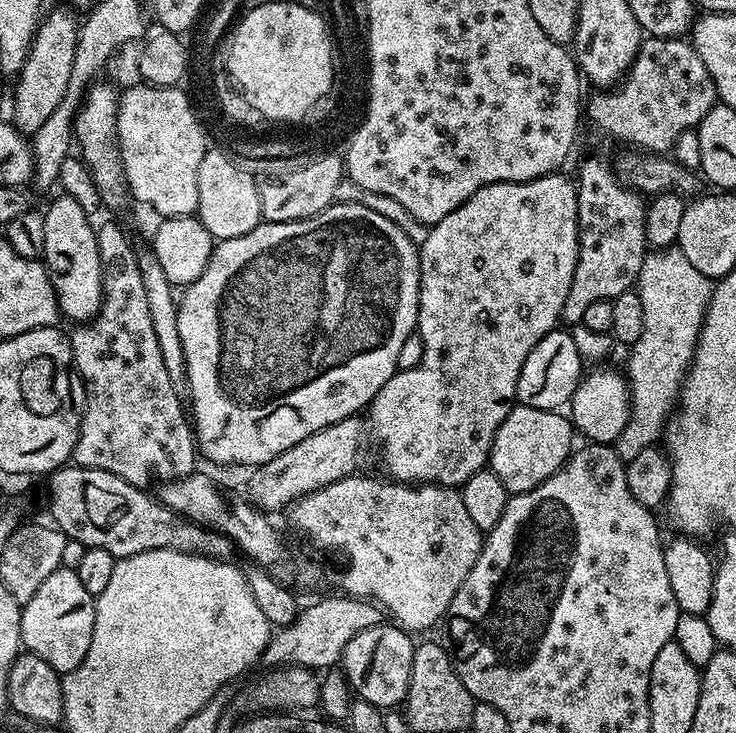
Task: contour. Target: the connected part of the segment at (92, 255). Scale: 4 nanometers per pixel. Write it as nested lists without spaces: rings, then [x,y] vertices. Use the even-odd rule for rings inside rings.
[[[63,194],[49,206],[43,209],[42,215],[46,222],[46,246],[42,263],[48,269],[48,277],[56,291],[56,301],[60,304],[60,311],[65,317],[76,320],[72,322],[87,322],[100,311],[100,304],[104,301],[104,264],[98,256],[98,238],[96,228],[91,224],[90,214],[74,202],[74,198]]]

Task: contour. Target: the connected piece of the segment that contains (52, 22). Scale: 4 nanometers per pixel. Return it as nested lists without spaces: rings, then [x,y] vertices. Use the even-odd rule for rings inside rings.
[[[56,8],[40,21],[36,39],[15,81],[16,93],[12,96],[12,116],[17,128],[25,134],[33,134],[46,122],[46,118],[57,109],[69,85],[70,70],[73,69],[76,43],[79,42],[81,21],[68,8]]]

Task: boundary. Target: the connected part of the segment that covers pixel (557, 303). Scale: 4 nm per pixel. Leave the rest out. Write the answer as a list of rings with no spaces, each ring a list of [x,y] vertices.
[[[553,174],[551,176],[539,176],[536,180],[530,182],[506,182],[505,184],[491,184],[482,190],[478,190],[478,194],[474,194],[462,206],[458,206],[458,210],[454,210],[450,214],[446,214],[446,218],[442,218],[436,224],[431,225],[428,229],[428,237],[424,244],[419,245],[420,250],[420,319],[418,321],[418,331],[422,338],[422,346],[424,353],[422,354],[422,362],[418,366],[414,366],[414,370],[406,370],[405,372],[396,371],[390,378],[390,382],[386,382],[386,386],[382,386],[382,390],[378,390],[378,394],[372,399],[372,403],[366,412],[367,423],[380,431],[380,440],[384,443],[384,468],[389,477],[397,482],[405,484],[442,484],[445,486],[462,486],[471,478],[475,472],[485,471],[488,464],[488,451],[492,448],[494,442],[494,434],[498,434],[498,426],[502,426],[502,422],[506,418],[506,414],[510,414],[510,410],[514,407],[516,400],[516,387],[518,386],[518,378],[522,374],[522,366],[526,362],[526,358],[530,354],[530,350],[534,350],[534,346],[538,346],[538,342],[542,342],[542,338],[546,338],[546,334],[557,331],[558,325],[561,323],[560,315],[562,314],[562,306],[566,306],[566,294],[570,294],[570,282],[574,278],[574,266],[578,262],[578,250],[580,243],[578,242],[578,198],[576,197],[577,185],[572,184],[566,177],[561,174]]]

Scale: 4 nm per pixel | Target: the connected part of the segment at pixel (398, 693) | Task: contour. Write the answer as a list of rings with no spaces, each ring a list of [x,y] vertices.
[[[381,622],[362,630],[362,634],[354,634],[354,638],[346,642],[342,657],[342,671],[349,689],[359,699],[381,710],[403,705],[408,696],[415,650],[413,637],[395,622]]]

